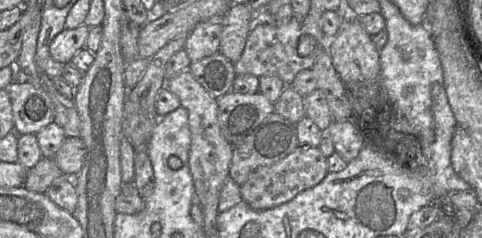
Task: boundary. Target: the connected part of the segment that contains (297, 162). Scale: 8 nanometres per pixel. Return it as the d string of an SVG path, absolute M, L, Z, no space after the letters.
M297 147L284 159L269 165L261 166L248 176L240 185L240 192L253 210L262 211L272 209L292 200L298 193L318 185L329 173L327 158L319 148Z

